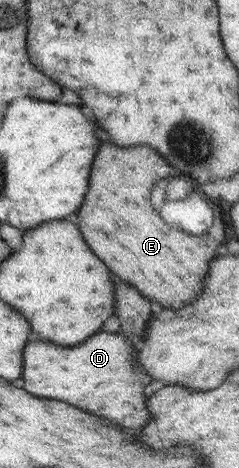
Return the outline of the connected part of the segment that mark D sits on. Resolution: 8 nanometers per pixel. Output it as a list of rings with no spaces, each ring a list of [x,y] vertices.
[[[97,333],[77,347],[31,341],[23,349],[23,389],[40,398],[56,399],[103,417],[121,429],[139,429],[149,419],[145,393],[151,377],[137,367],[135,349],[124,333]]]

